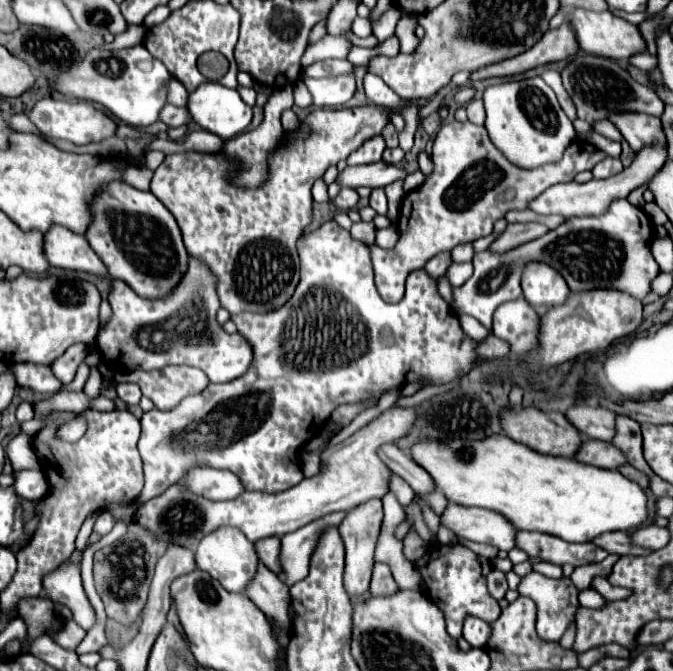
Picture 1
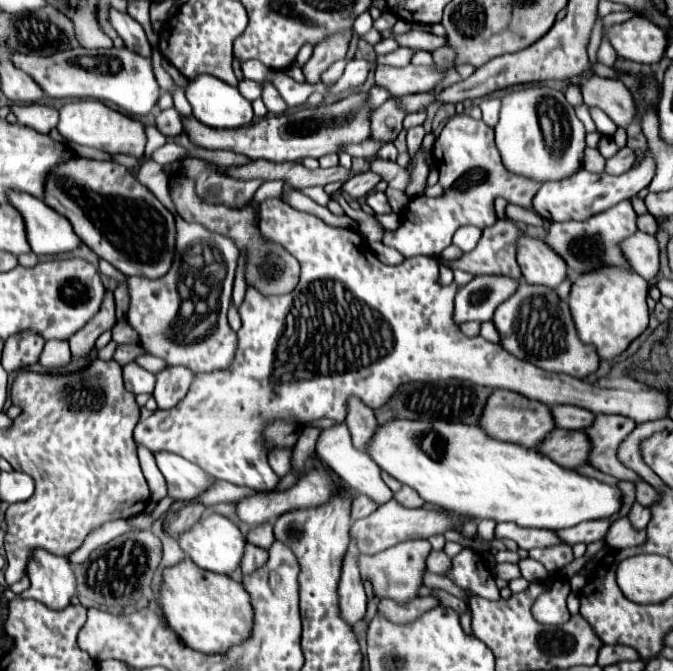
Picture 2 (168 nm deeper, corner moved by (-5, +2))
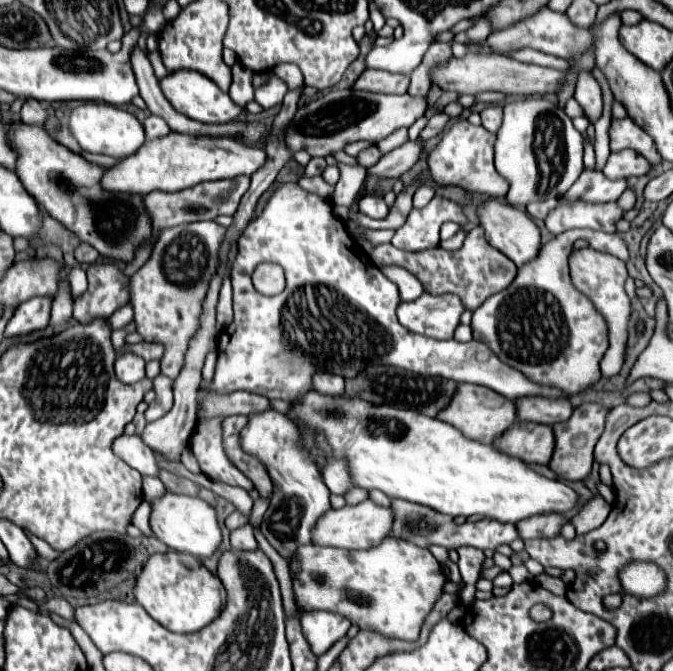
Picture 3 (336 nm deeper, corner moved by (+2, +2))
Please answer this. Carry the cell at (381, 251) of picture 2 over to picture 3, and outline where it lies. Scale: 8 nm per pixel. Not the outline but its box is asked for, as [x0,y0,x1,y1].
[370,227,516,311]

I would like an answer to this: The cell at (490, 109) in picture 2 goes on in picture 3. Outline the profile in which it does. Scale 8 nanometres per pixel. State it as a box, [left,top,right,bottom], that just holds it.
[482,105,502,133]

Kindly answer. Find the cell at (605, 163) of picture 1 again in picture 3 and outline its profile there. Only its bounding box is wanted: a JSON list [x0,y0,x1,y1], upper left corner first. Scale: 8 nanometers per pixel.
[604,151,650,179]

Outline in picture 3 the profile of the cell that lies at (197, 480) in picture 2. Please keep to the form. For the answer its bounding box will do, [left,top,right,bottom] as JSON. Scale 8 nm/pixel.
[112,435,160,475]

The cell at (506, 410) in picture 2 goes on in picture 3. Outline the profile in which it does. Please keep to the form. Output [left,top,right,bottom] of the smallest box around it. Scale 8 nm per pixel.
[436,383,516,443]

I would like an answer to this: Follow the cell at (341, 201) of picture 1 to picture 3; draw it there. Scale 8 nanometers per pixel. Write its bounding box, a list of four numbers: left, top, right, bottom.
[368,139,422,179]

